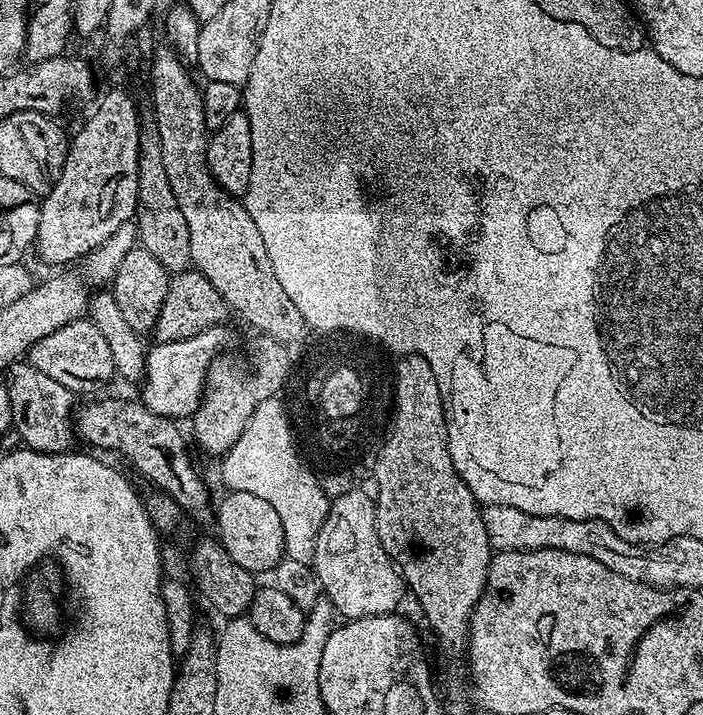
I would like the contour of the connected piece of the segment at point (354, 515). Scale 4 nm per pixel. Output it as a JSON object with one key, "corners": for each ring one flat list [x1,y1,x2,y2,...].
{"corners":[[352,488,340,497,333,499,328,505,328,513,322,522,322,530,318,530,318,538,314,542,314,558,310,561,316,573,317,582,323,595,330,598,333,609,341,612,344,620,357,620,367,616,386,616,397,611,396,608,406,597,406,585,399,568,392,563,386,554,376,529,376,502,360,488]]}

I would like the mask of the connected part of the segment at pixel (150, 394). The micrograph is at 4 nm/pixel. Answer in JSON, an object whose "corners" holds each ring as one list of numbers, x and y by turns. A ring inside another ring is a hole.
{"corners":[[217,326,202,330,202,334,194,334,194,338,186,338,182,342,153,343,153,348,149,347,146,352,142,379,144,389,139,396,145,407,154,414,169,418,191,418,204,397,204,379,208,376,208,368,232,340,226,329,227,327]]}

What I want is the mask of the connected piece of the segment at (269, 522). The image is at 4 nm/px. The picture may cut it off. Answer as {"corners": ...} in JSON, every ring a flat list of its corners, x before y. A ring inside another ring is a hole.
{"corners":[[234,492,225,497,220,508,218,504,214,512,214,525,216,524,217,530,220,531,218,533,220,545,235,564,242,566,248,572,271,573,286,556,282,521,278,519,274,506,270,506,270,502,265,502,263,498,258,498,258,494]]}

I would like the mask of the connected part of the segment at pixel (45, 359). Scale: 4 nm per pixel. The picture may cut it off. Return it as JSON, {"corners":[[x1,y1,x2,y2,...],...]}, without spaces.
{"corners":[[81,318,54,330,54,334,46,334,26,353,27,363,33,364,42,374,54,378,54,382,62,382,74,394,88,392,95,384,104,384,117,375,114,356,105,335,89,318]]}

